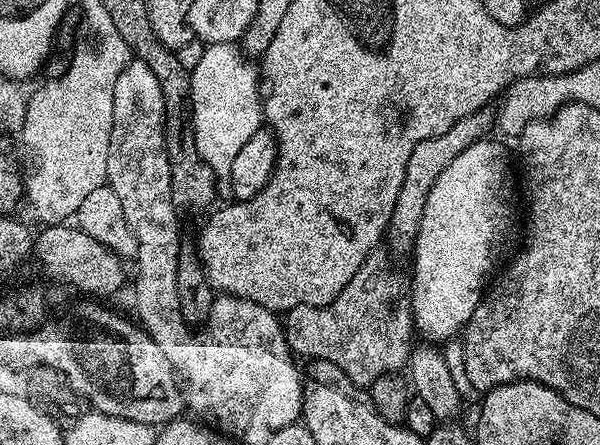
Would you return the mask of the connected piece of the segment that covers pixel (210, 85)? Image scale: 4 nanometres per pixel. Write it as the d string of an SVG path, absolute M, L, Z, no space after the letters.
M236 43L211 44L202 50L202 58L192 65L189 73L189 103L193 110L193 133L195 146L199 154L206 158L225 156L232 158L239 154L240 148L247 143L251 134L262 131L263 128L263 80L259 68L252 64L246 53Z

